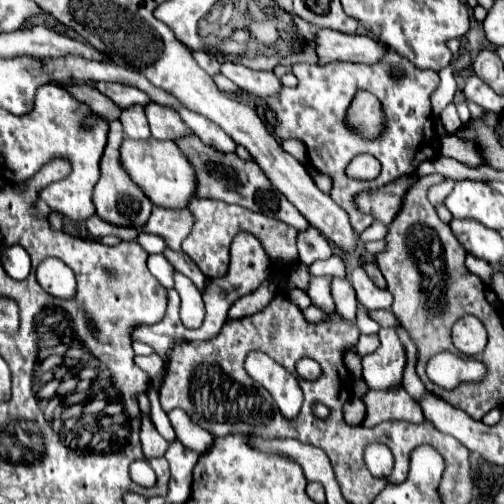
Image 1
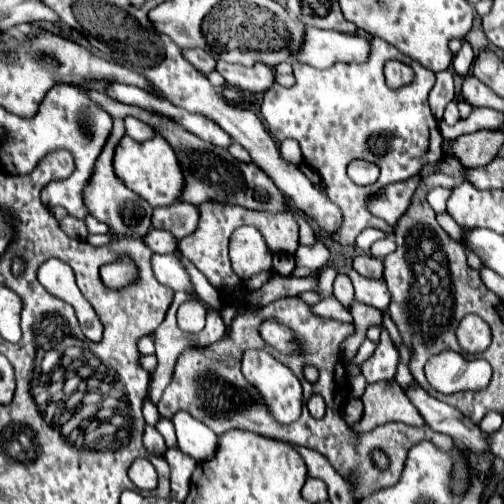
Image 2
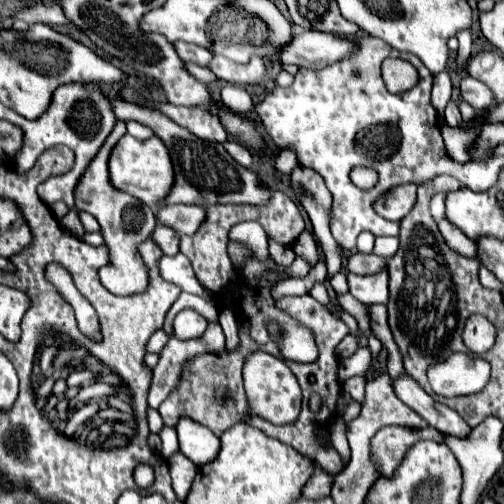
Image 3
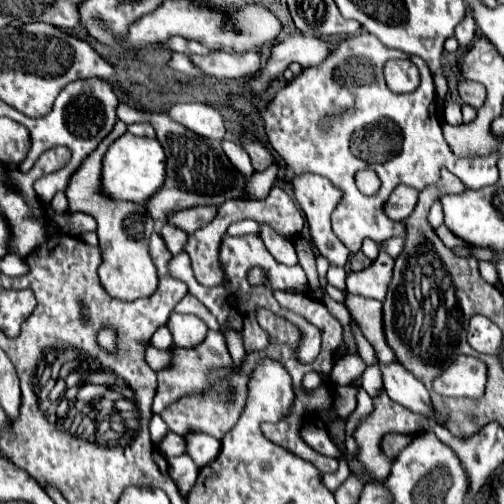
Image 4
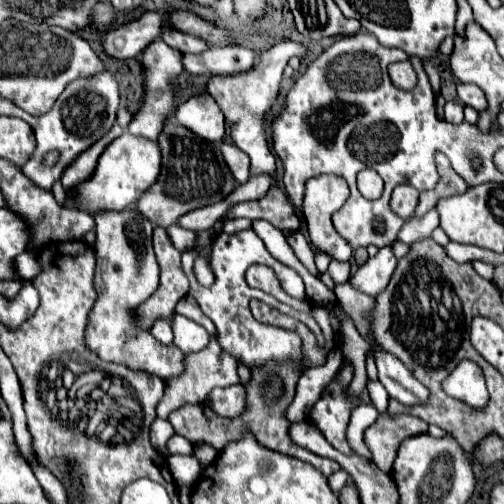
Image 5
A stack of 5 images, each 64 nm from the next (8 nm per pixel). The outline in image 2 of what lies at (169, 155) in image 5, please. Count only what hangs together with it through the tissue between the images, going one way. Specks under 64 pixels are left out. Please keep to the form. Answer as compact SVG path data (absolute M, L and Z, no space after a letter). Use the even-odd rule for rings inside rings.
M92 92L90 98L104 108L112 118L126 118L126 116L134 116L146 124L150 124L176 152L176 158L180 160L182 172L184 172L184 192L180 194L182 202L188 204L202 204L208 200L216 200L216 202L226 202L226 204L238 204L250 210L268 210L268 212L282 212L284 210L284 196L282 192L272 184L272 180L268 180L268 176L264 176L264 172L260 172L260 168L256 168L256 164L244 164L238 162L226 148L208 144L204 140L200 140L198 136L190 134L188 130L184 130L182 126L178 126L174 120L168 120L166 116L136 108L136 106L126 106L120 104L112 98L108 98L102 92Z

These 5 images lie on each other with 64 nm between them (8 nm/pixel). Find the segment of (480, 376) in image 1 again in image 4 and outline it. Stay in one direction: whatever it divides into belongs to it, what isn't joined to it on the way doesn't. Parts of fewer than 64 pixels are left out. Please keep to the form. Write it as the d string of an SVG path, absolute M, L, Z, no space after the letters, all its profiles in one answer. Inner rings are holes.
M458 356L434 380L436 392L450 396L464 396L472 400L484 396L484 386L486 386L486 364L470 356Z

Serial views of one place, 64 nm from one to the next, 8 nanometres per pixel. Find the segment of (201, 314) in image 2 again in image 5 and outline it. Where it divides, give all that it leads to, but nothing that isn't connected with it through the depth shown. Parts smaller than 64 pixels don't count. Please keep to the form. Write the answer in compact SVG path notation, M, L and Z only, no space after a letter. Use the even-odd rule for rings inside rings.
M180 314L174 316L174 344L184 354L204 350L208 346L208 340L210 340L210 334L202 326L188 320L186 316L180 316Z

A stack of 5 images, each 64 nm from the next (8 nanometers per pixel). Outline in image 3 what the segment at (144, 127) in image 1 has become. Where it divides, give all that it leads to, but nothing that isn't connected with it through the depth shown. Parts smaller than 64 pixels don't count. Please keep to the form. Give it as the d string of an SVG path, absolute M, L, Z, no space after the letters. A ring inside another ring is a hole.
M136 121L127 122L126 128L128 134L132 134L134 138L140 138L140 140L144 140L144 138L152 138L152 136L154 136L154 132L152 132L152 130L144 128L142 124Z

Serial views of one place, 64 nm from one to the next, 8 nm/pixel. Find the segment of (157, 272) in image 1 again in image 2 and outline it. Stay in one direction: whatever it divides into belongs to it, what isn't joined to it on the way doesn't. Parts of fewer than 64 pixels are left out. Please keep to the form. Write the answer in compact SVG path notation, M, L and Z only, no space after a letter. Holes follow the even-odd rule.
M154 254L152 258L152 268L158 278L158 282L174 288L174 290L184 290L184 292L194 292L194 286L190 282L190 276L182 264L182 260L176 254Z

